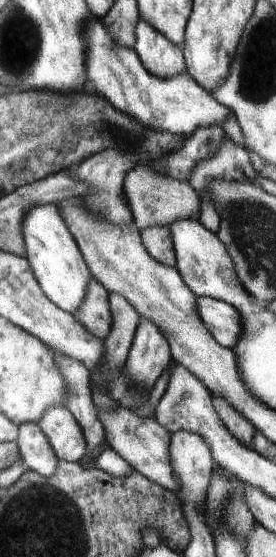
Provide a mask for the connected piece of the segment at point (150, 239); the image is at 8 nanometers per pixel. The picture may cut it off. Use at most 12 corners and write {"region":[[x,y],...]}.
{"region":[[168,226],[140,230],[144,246],[163,265],[176,267]]}

